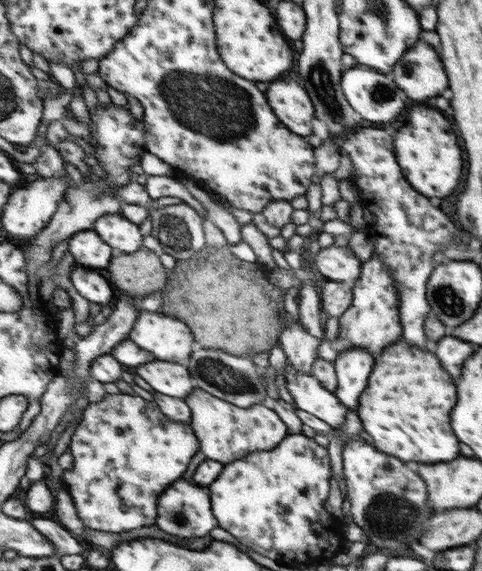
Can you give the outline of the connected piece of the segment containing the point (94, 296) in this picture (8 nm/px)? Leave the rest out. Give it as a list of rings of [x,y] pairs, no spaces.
[[[75,266],[69,276],[74,288],[83,296],[87,301],[95,302],[99,305],[113,305],[115,299],[115,287],[113,284],[107,282],[107,278],[97,274],[97,270],[89,272]]]

